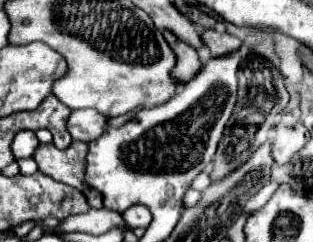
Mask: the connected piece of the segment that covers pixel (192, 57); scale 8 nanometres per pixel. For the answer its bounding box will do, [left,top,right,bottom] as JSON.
[164,31,200,81]

